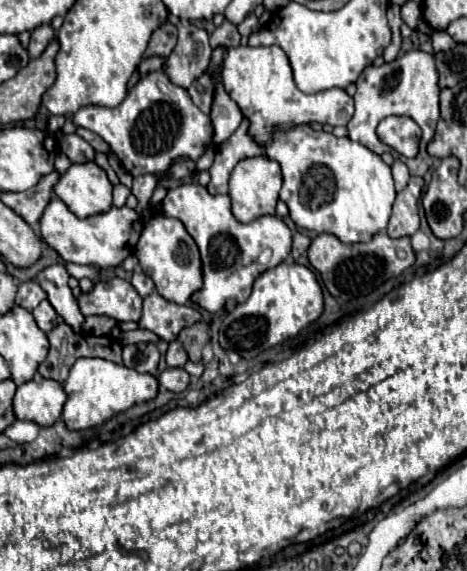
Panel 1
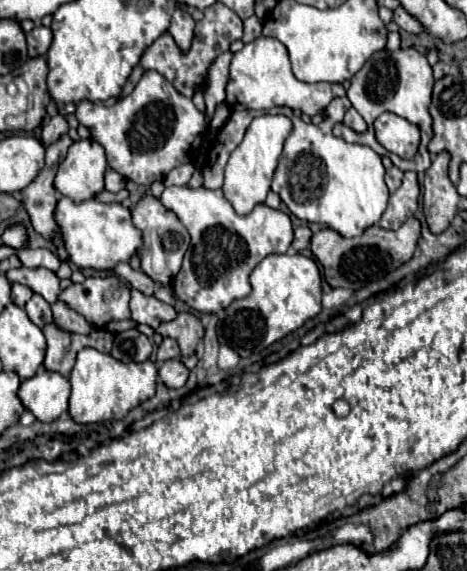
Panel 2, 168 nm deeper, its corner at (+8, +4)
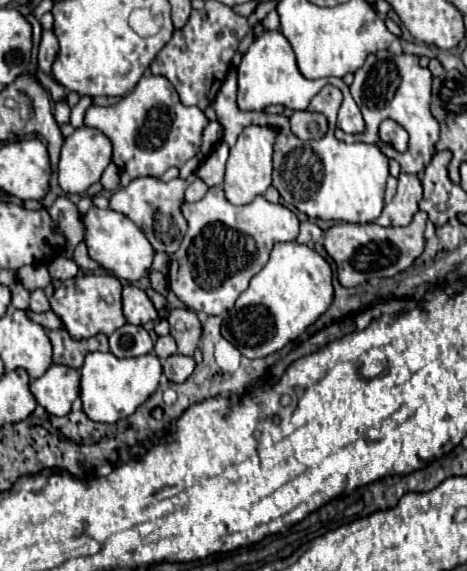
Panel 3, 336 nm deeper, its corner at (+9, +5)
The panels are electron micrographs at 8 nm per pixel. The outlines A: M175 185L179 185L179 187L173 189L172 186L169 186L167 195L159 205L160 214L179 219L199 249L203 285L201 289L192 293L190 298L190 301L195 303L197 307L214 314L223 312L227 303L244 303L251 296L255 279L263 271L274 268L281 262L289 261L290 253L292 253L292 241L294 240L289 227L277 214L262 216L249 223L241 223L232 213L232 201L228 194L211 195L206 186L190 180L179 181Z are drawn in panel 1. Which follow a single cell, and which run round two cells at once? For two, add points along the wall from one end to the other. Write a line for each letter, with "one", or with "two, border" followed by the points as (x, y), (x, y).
A: one

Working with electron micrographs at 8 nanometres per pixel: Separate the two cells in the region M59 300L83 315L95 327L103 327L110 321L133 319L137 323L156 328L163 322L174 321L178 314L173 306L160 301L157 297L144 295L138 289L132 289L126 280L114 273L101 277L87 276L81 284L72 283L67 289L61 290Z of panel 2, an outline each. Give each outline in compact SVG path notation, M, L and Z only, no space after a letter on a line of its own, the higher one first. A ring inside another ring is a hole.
M108 273L105 276L87 276L81 284L72 283L67 289L61 290L59 300L66 303L73 311L83 315L91 325L103 327L110 321L121 321L122 319L131 319L130 311L130 293L132 287L116 276L114 273Z
M138 289L131 290L130 311L133 321L152 328L163 322L174 321L178 314L173 306L160 301L157 297L144 295Z

